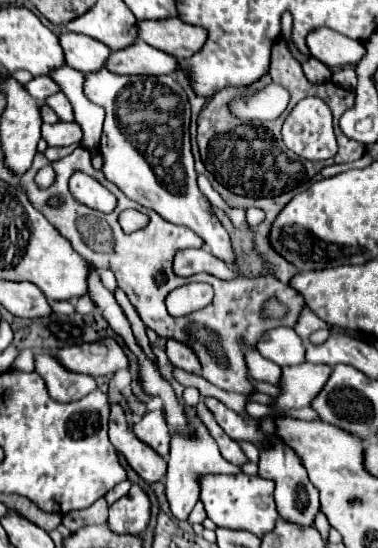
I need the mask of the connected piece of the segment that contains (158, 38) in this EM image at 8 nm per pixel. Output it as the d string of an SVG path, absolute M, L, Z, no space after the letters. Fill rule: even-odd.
M178 18L138 22L138 38L146 44L174 54L178 60L192 58L208 40L208 30Z

